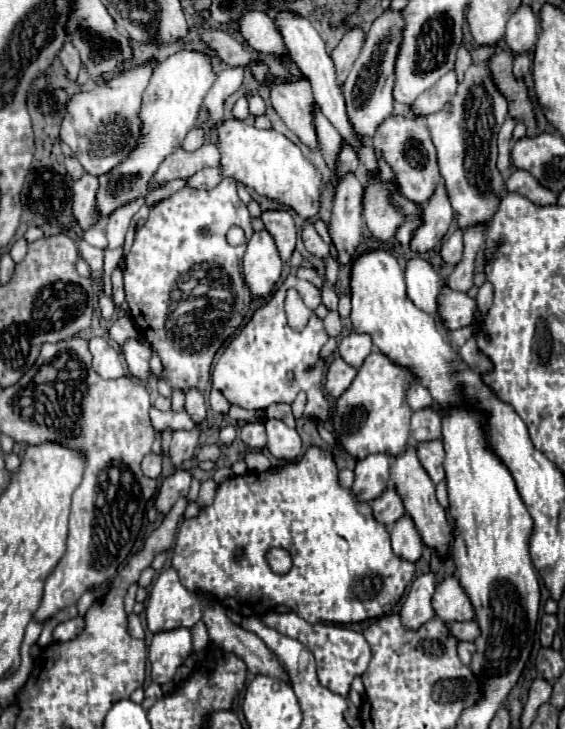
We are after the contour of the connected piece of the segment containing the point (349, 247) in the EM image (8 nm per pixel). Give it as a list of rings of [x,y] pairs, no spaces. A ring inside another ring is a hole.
[[[346,174],[336,184],[328,232],[338,252],[336,260],[340,268],[352,264],[356,248],[362,242],[362,194],[364,184],[354,174]]]

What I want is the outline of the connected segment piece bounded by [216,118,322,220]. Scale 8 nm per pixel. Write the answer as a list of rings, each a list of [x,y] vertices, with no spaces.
[[[224,120],[216,128],[218,150],[220,150],[220,168],[224,178],[234,178],[236,182],[256,190],[260,196],[266,196],[278,204],[292,208],[302,218],[312,218],[318,212],[320,198],[320,174],[304,158],[300,148],[292,144],[284,134],[276,130],[260,130],[242,120]]]

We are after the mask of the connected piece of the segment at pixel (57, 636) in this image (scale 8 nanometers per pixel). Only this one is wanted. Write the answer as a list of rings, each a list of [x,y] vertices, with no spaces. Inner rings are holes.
[[[76,616],[76,618],[68,620],[68,622],[56,624],[56,628],[54,628],[54,642],[66,642],[66,640],[76,638],[80,634],[82,626],[84,626],[84,618],[82,616]]]

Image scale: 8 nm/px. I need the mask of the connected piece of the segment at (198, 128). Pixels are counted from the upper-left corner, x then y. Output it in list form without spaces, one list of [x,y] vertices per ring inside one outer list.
[[[200,108],[200,116],[196,118],[196,124],[194,124],[194,128],[190,128],[190,130],[188,130],[188,134],[186,134],[184,142],[182,142],[182,148],[184,148],[184,150],[188,150],[188,152],[194,152],[194,150],[198,150],[198,148],[204,144],[206,136],[204,136],[204,132],[202,132],[202,124],[204,124],[206,120],[208,120],[206,108]]]

